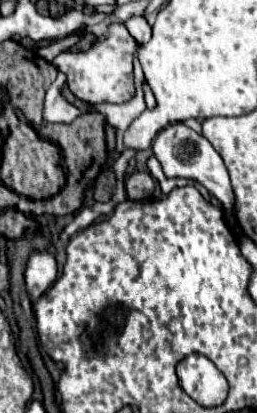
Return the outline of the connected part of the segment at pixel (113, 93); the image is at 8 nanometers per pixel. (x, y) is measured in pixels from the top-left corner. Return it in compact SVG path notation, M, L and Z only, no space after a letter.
M109 24L107 36L91 46L91 50L73 54L63 52L53 60L53 66L57 70L67 70L67 84L69 90L89 104L101 104L101 102L113 102L121 104L135 96L135 82L133 82L133 56L137 52L139 44L135 38L127 32L123 24Z

